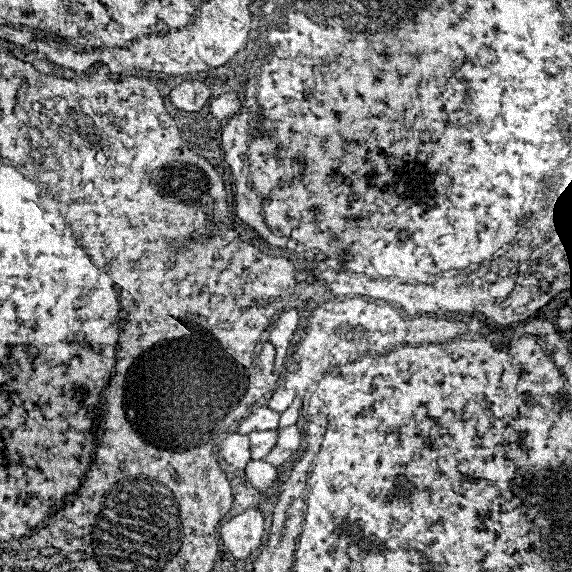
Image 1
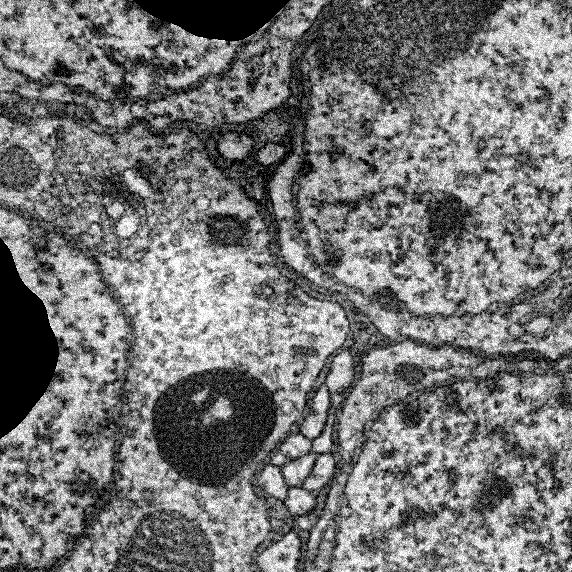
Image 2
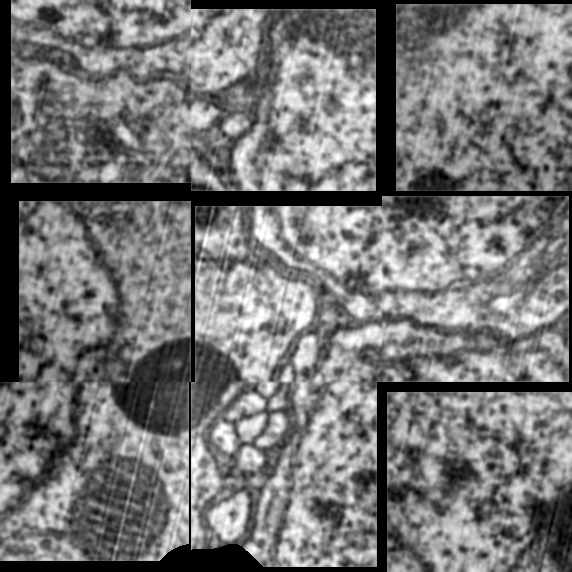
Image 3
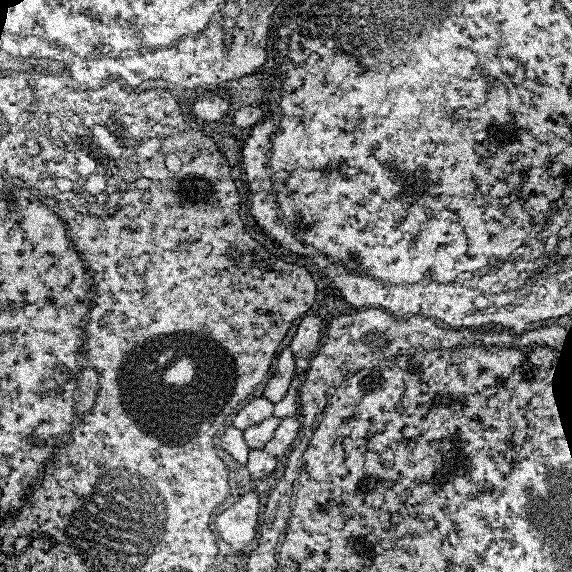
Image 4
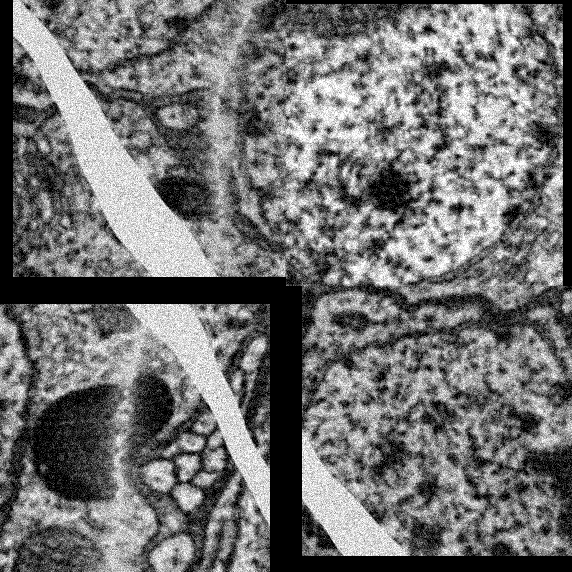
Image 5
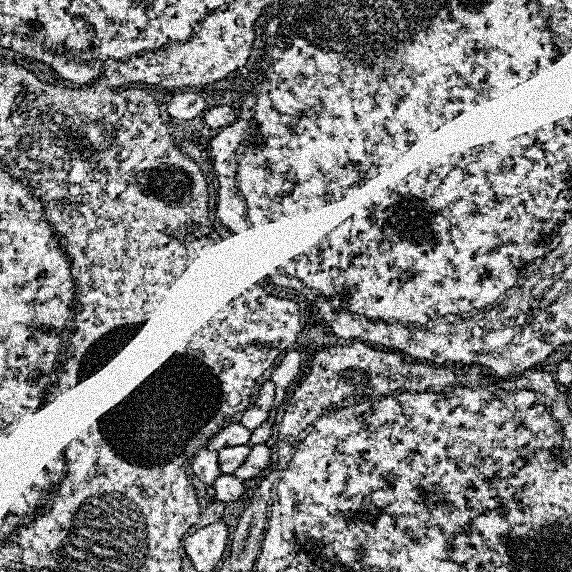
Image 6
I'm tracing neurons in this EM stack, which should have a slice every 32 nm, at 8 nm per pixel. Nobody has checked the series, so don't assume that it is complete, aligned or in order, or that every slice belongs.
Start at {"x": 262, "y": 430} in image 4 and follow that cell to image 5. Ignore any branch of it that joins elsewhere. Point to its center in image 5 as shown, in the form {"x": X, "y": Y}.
{"x": 186, "y": 466}

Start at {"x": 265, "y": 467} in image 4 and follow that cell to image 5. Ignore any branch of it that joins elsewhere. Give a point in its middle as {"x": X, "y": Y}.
{"x": 190, "y": 497}

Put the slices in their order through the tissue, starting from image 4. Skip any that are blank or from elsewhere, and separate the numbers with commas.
4, 2, 3, 6, 1, 5

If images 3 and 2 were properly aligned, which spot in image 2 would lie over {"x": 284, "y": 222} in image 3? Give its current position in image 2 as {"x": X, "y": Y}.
{"x": 311, "y": 243}

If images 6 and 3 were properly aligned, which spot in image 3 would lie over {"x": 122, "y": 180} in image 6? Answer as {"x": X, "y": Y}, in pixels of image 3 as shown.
{"x": 158, "y": 178}

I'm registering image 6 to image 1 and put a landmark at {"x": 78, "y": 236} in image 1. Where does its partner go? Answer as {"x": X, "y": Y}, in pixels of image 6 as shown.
{"x": 62, "y": 236}

